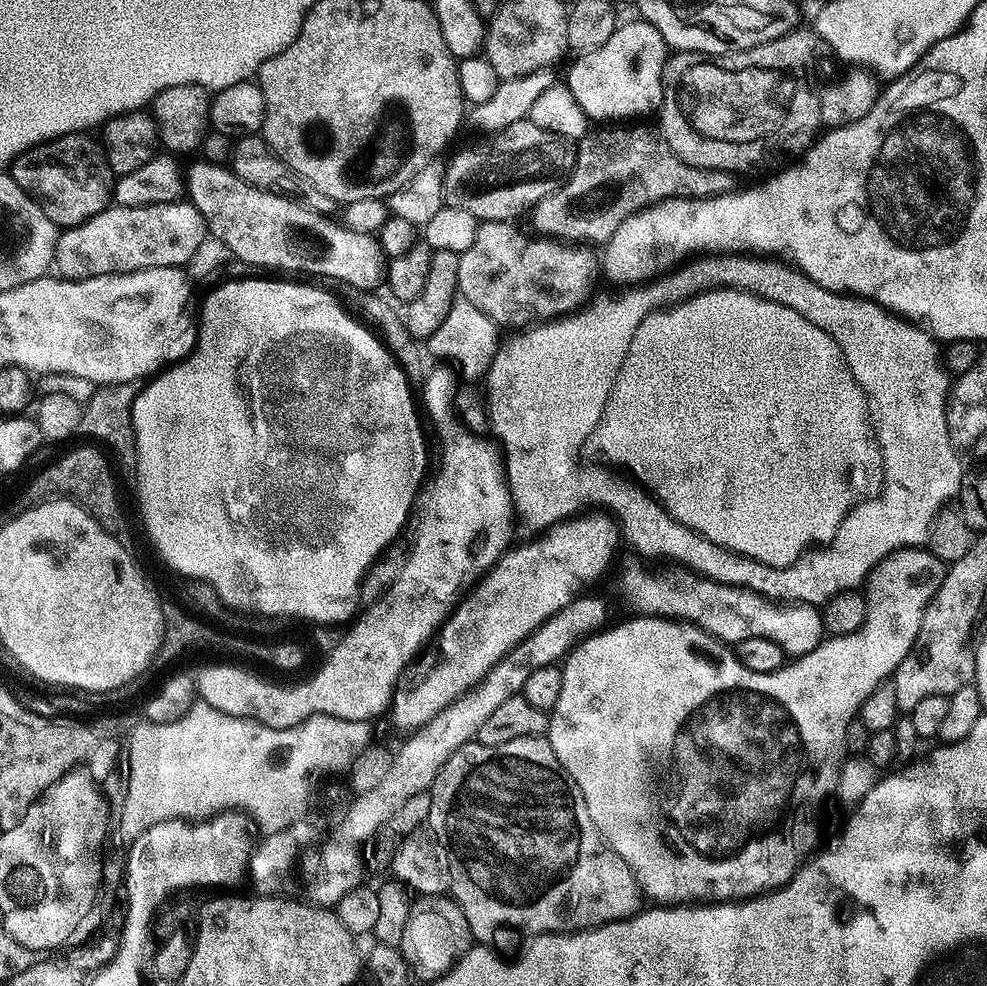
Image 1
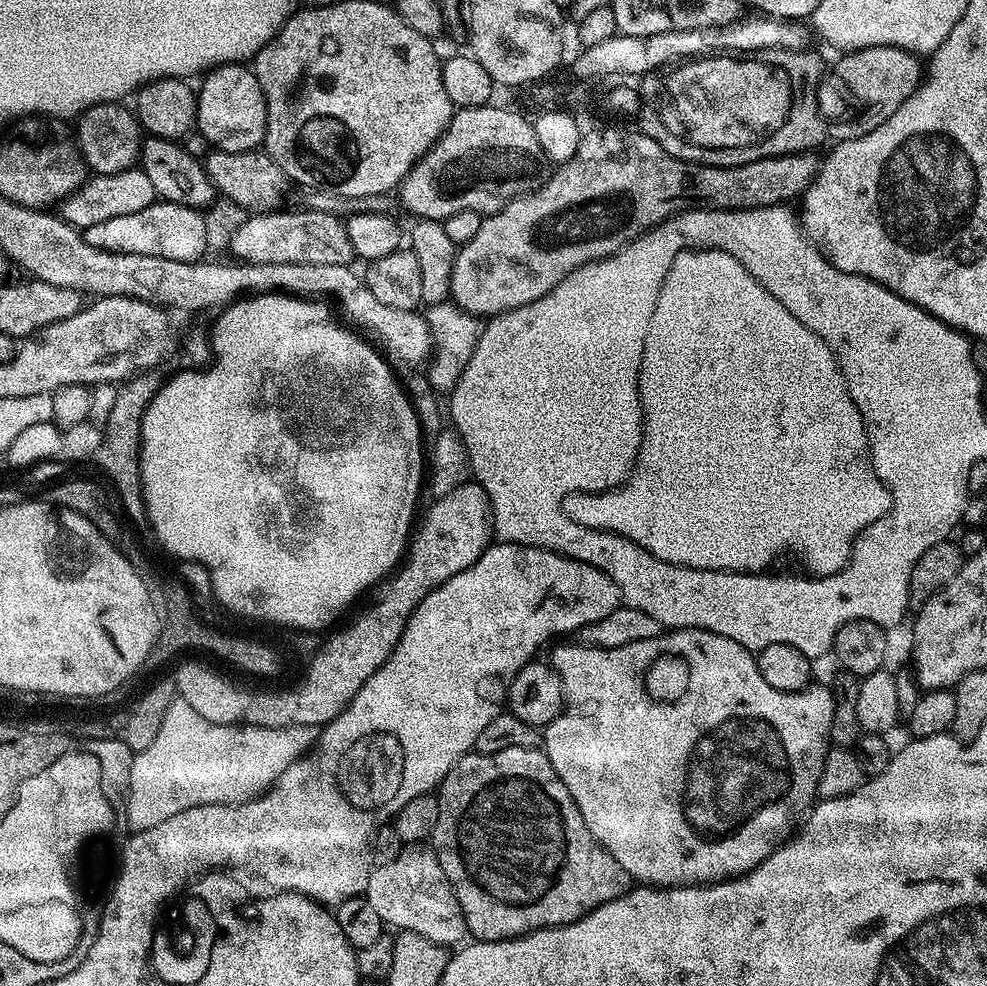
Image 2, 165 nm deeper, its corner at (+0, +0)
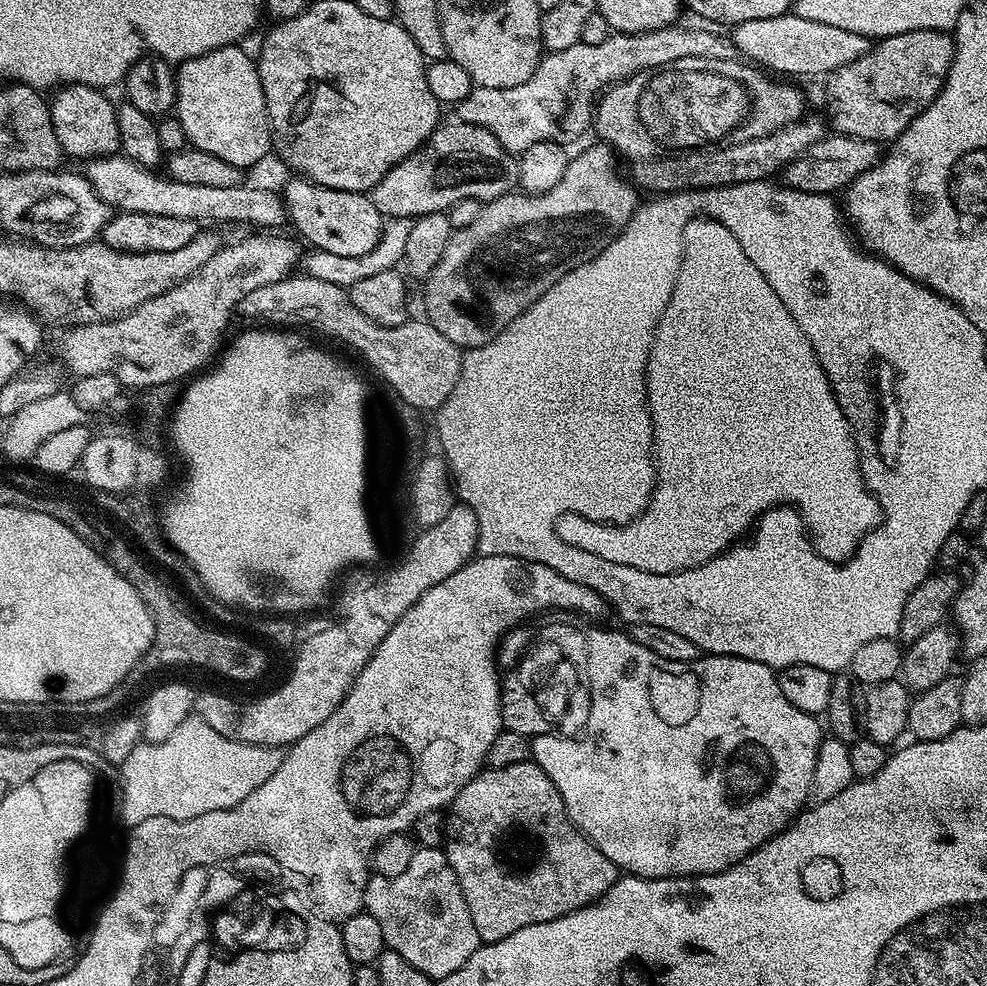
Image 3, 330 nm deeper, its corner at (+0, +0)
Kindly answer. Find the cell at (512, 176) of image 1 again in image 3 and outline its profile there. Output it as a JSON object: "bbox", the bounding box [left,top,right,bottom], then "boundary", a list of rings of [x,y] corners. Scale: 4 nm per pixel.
{"bbox":[370,122,518,218],"boundary":[[[455,122],[441,123],[436,131],[429,134],[427,140],[402,162],[398,162],[370,190],[374,206],[381,217],[415,218],[431,212],[447,212],[454,202],[462,202],[462,198],[474,198],[481,202],[496,200],[500,196],[509,195],[508,183],[513,183],[518,172],[518,160],[513,153],[499,144],[498,138],[488,129],[480,125]]]}

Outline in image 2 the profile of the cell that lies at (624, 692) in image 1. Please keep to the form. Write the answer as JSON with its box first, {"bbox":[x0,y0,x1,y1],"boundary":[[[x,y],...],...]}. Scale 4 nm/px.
{"bbox":[542,628,836,888],"boundary":[[[705,628],[664,630],[656,637],[617,648],[594,648],[580,642],[559,644],[555,645],[557,648],[552,652],[550,663],[564,684],[563,711],[543,729],[542,751],[550,758],[558,778],[566,782],[566,790],[570,790],[574,802],[582,810],[582,818],[596,841],[628,871],[633,881],[648,886],[679,888],[707,886],[743,876],[746,872],[753,872],[797,831],[800,815],[804,811],[805,815],[813,807],[820,792],[820,779],[830,751],[836,702],[831,687],[823,688],[816,682],[801,692],[774,690],[774,686],[768,685],[766,678],[758,674],[753,653],[738,642],[722,638],[722,634],[714,634]]]}

